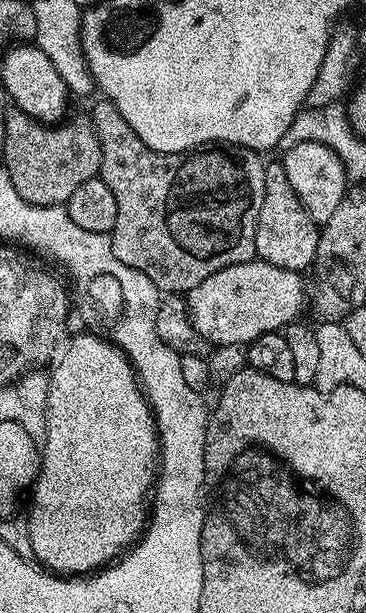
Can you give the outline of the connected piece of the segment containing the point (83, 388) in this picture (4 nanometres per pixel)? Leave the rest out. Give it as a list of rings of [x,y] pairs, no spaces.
[[[92,338],[74,339],[73,345],[70,350],[66,351],[62,357],[57,358],[55,365],[51,366],[50,376],[48,379],[48,402],[46,403],[46,443],[42,446],[40,454],[40,474],[36,477],[36,483],[30,490],[30,501],[32,497],[32,506],[29,507],[28,513],[26,512],[26,520],[28,522],[30,545],[33,548],[33,558],[45,570],[51,571],[56,575],[88,575],[93,571],[99,570],[101,567],[107,566],[109,563],[115,562],[143,534],[146,528],[146,518],[150,513],[150,490],[153,488],[154,482],[158,477],[158,462],[160,461],[160,439],[156,431],[156,422],[153,418],[151,408],[148,404],[148,398],[142,392],[142,386],[136,376],[136,370],[132,368],[128,358],[117,346],[106,340],[92,340]]]

